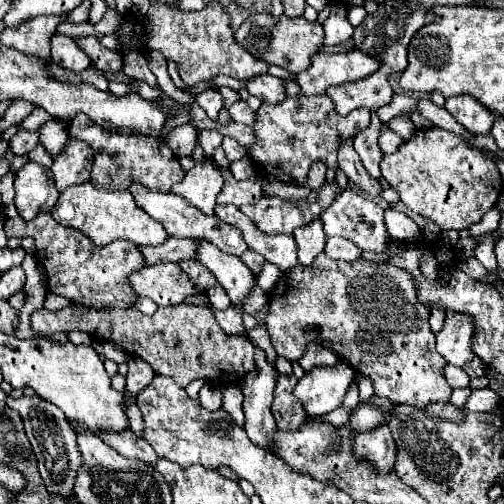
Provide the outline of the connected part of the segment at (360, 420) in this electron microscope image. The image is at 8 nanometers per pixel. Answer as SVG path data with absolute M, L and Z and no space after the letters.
M363 406L351 416L349 424L351 424L353 432L361 432L361 430L371 430L371 428L385 424L385 422L387 422L387 412L381 414L377 410L373 410L371 406Z

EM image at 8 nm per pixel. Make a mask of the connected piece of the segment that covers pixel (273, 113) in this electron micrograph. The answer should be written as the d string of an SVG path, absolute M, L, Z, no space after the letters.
M297 96L287 98L281 104L263 104L257 110L255 134L257 144L249 148L257 168L275 168L273 176L281 182L295 182L305 186L309 166L315 160L325 162L329 168L337 168L337 148L343 140L353 138L357 132L369 126L371 112L365 108L349 112L349 116L337 116L329 96Z

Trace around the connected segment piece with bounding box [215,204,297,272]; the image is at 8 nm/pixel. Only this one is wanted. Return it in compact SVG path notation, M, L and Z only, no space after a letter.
M215 206L215 214L225 220L227 224L237 226L243 232L243 238L247 242L247 246L261 254L267 262L275 264L281 272L289 272L289 268L297 266L297 244L293 240L291 234L265 234L261 230L257 230L257 226L253 226L247 216L237 210L235 206Z

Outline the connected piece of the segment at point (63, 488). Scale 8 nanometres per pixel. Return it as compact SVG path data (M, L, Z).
M9 396L7 404L9 404L9 408L17 410L21 414L21 418L23 418L27 438L29 438L33 454L37 458L39 474L41 474L47 490L63 494L63 496L73 494L73 482L75 482L75 474L77 474L77 470L81 466L81 456L79 456L77 442L75 442L77 434L71 428L69 418L55 404L49 404L47 400L41 400L41 396L31 396L31 398L21 396L17 400L13 400Z

